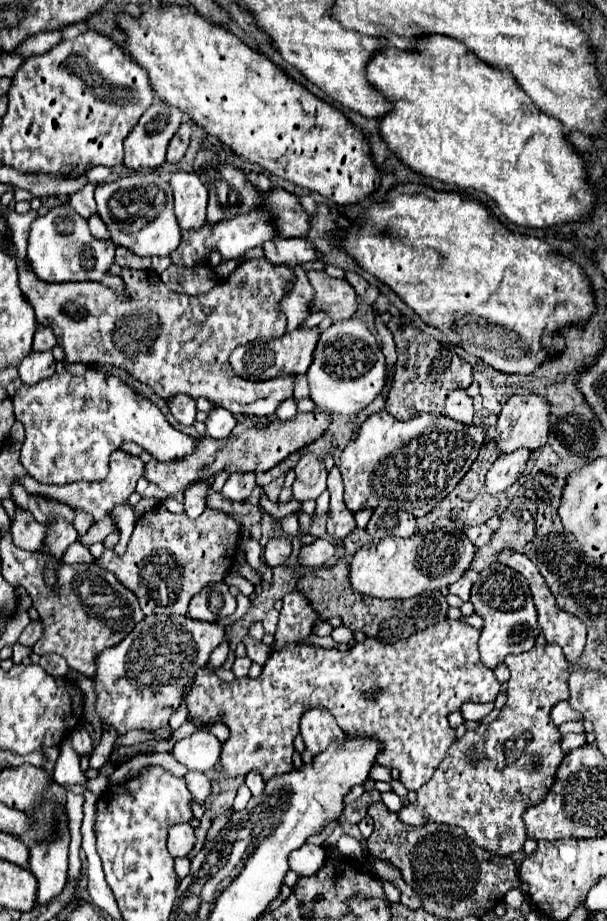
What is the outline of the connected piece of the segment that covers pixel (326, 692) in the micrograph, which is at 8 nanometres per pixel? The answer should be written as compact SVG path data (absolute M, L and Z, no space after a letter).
M291 592L283 598L283 610L275 632L277 650L265 662L263 672L257 680L241 678L223 682L207 668L201 668L197 672L195 684L187 698L189 720L199 718L203 722L209 722L211 718L223 716L221 722L225 722L231 730L231 738L221 748L219 772L223 772L225 776L245 778L245 774L255 768L263 776L263 780L269 780L275 774L291 770L291 756L295 750L293 738L299 734L299 718L309 708L325 706L337 718L337 724L343 728L343 732L351 736L375 736L383 740L385 750L379 754L377 764L397 770L407 790L419 790L433 776L447 748L455 740L455 730L447 724L447 714L459 710L459 706L467 700L493 702L499 694L499 682L493 670L485 668L479 660L479 630L463 624L461 620L447 618L431 628L415 632L407 640L394 643L365 638L361 644L355 644L349 650L297 644L297 640L311 634L315 622L319 622L319 616L311 610L307 598L301 592Z

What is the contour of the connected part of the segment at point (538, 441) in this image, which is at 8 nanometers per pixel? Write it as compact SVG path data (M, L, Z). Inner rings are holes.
M519 394L511 396L499 414L497 422L497 442L503 454L509 454L517 448L531 448L533 452L547 442L549 434L549 400L537 394Z

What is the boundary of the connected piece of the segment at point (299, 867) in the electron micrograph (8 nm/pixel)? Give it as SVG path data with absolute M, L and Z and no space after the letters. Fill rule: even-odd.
M303 844L303 848L297 848L295 852L289 854L291 870L305 878L319 872L319 868L323 868L323 864L325 864L325 850L321 846Z

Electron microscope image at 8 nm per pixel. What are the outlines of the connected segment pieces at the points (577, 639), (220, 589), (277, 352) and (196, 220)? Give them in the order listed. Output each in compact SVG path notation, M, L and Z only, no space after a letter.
M505 550L505 552L499 554L499 562L503 562L503 564L515 568L517 572L521 572L521 574L529 580L529 586L531 586L531 592L533 592L533 600L535 600L535 606L537 606L537 612L539 612L539 626L543 628L543 634L545 634L547 642L549 642L549 644L559 644L559 646L563 648L565 658L569 660L569 664L577 664L577 658L579 658L579 654L583 652L583 646L585 646L585 636L587 636L585 624L583 624L579 618L575 618L573 614L561 612L561 610L557 608L555 598L551 596L549 588L545 586L543 576L539 574L537 566L535 566L527 556L515 554L515 552L511 552L511 550Z
M225 582L207 584L199 594L193 596L189 604L189 616L195 620L215 622L215 620L231 616L235 608L237 608L237 602L231 596Z
M299 328L299 330L287 332L285 336L275 338L275 340L261 338L251 344L235 348L229 356L229 364L235 370L235 374L245 380L269 380L279 374L305 374L307 368L311 366L317 340L319 340L317 328Z
M193 172L171 174L171 188L175 194L175 214L181 230L203 228L207 222L207 188Z

